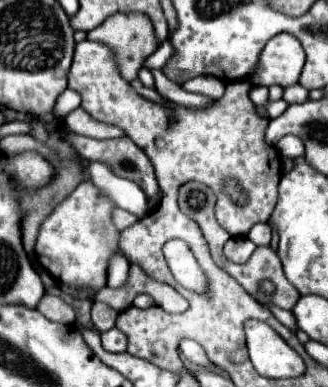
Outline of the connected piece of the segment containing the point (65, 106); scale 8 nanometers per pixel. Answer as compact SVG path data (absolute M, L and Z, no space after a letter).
M66 90L62 96L58 96L54 114L64 118L64 116L68 116L68 112L72 112L78 106L80 106L80 94L78 92L72 92L72 90Z

